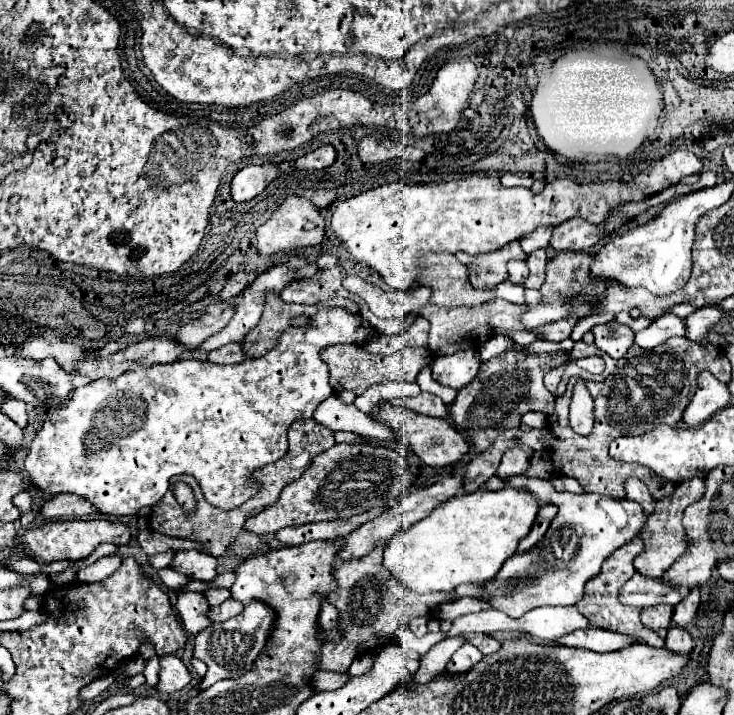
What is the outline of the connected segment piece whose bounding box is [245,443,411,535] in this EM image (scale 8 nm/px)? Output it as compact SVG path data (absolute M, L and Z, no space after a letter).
M337 443L329 451L317 455L297 481L285 485L273 507L267 507L265 511L247 519L245 529L257 535L273 535L289 525L347 519L369 509L383 507L391 499L399 499L405 495L409 483L409 465L395 449L381 445Z

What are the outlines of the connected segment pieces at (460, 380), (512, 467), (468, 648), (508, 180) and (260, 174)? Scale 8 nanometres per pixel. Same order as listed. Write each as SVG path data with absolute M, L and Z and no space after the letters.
M457 351L453 355L445 357L435 357L431 367L433 367L433 379L441 385L461 389L469 385L481 365L479 351Z
M513 447L503 453L497 477L507 481L513 475L523 475L527 469L529 469L529 453L523 447Z
M465 643L461 649L457 649L451 657L451 661L447 663L447 671L451 673L463 673L467 669L471 669L473 665L477 665L481 661L481 651L471 645L471 643Z
M507 173L507 175L501 175L500 181L505 187L523 186L530 188L533 185L534 179L531 176L519 177L519 175L511 175L511 173Z
M249 165L241 169L233 181L231 181L231 197L235 203L251 201L257 197L279 173L283 173L281 167L275 165Z

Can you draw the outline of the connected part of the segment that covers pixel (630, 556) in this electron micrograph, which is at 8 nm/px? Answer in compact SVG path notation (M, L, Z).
M639 537L634 538L614 551L603 563L601 573L597 575L597 579L589 579L589 583L585 583L585 599L581 599L577 603L577 609L589 619L591 627L601 627L601 629L617 631L617 633L623 633L623 635L633 635L635 643L641 641L641 643L647 643L651 647L663 647L665 641L659 635L655 635L651 629L643 627L643 623L639 619L639 609L621 607L621 603L617 601L617 593L619 593L621 585L625 581L629 581L633 577L633 573L635 573L633 559L635 559L635 555L639 551L643 551L643 543L641 543Z

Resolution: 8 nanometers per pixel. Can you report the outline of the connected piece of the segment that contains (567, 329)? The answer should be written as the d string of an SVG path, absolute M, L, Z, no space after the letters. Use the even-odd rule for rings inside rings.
M567 317L567 319L563 319L563 321L549 323L549 325L545 325L545 327L535 329L535 331L541 333L547 341L563 341L563 339L567 339L567 337L571 335L575 323L577 323L575 317Z

